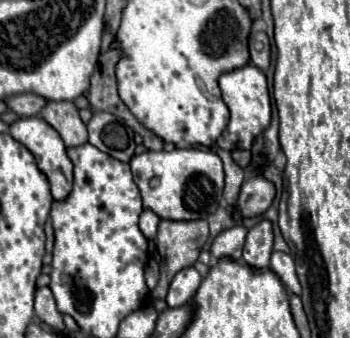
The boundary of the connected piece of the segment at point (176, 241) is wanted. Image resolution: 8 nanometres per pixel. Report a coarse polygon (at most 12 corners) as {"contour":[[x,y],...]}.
{"contour":[[160,220],[162,256],[152,298],[192,266],[208,240],[206,220]]}

